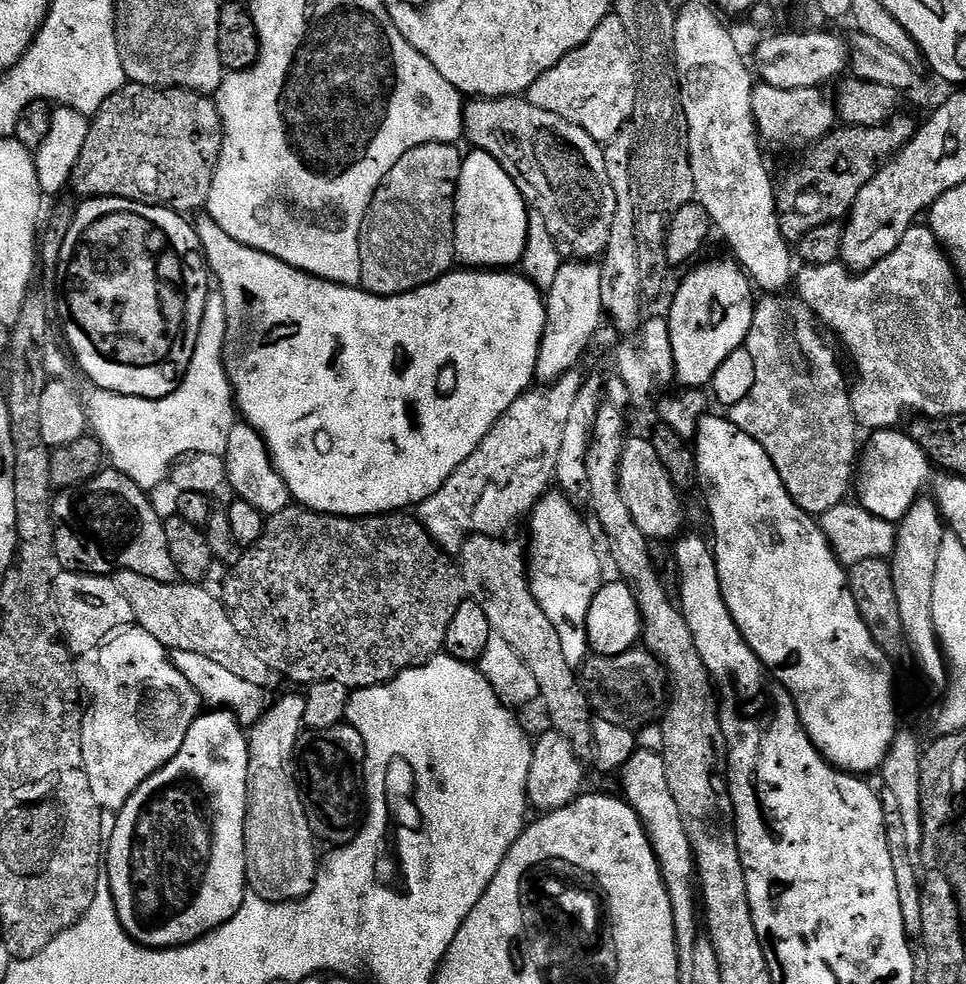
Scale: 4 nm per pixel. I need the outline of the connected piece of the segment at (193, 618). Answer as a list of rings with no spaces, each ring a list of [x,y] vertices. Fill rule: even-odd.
[[[117,572],[114,579],[122,594],[126,594],[130,606],[134,606],[136,624],[154,634],[164,648],[173,653],[202,654],[202,658],[218,662],[218,666],[238,674],[238,678],[265,690],[282,684],[280,673],[260,657],[238,630],[234,630],[234,622],[219,595],[211,596],[200,584],[154,582],[154,578],[133,572]]]

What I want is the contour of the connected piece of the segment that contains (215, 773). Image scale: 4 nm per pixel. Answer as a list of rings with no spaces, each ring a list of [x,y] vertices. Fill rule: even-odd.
[[[208,710],[196,717],[190,728],[190,734],[187,735],[187,740],[182,744],[182,750],[170,760],[166,762],[166,766],[158,769],[154,775],[146,780],[138,788],[136,793],[126,802],[124,808],[119,809],[117,825],[114,831],[114,838],[106,845],[106,878],[110,882],[110,890],[112,897],[116,903],[118,910],[118,918],[122,922],[124,929],[128,931],[129,936],[136,941],[137,944],[143,944],[145,948],[183,948],[186,944],[192,944],[196,940],[202,940],[212,932],[216,931],[226,922],[230,922],[230,918],[234,918],[234,914],[238,914],[238,910],[244,901],[244,893],[248,888],[248,863],[244,857],[244,819],[246,818],[246,810],[248,809],[248,736],[245,729],[242,727],[239,720],[227,710]]]

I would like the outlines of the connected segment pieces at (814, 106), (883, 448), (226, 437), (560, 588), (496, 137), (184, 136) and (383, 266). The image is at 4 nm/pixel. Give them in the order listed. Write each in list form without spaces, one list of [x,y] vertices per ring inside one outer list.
[[[760,82],[752,90],[752,109],[761,141],[772,144],[819,142],[838,124],[838,113],[831,95],[823,87],[806,90],[778,90]]]
[[[876,430],[871,433],[868,445],[863,445],[858,460],[858,503],[870,514],[883,520],[899,522],[916,500],[921,499],[928,479],[934,473],[934,465],[928,455],[916,445],[907,431]]]
[[[219,290],[209,291],[208,301],[206,302],[206,310],[202,314],[202,326],[198,330],[198,342],[194,346],[194,358],[190,362],[188,371],[184,373],[184,379],[180,385],[171,392],[169,396],[164,396],[160,400],[143,400],[137,396],[119,396],[117,392],[102,392],[99,390],[91,390],[92,392],[84,392],[82,399],[84,409],[88,415],[89,429],[94,433],[101,446],[104,447],[107,459],[110,461],[111,467],[117,472],[126,474],[126,478],[130,478],[139,488],[145,490],[153,490],[160,483],[169,479],[172,466],[176,461],[181,460],[183,456],[189,456],[197,452],[198,454],[218,454],[223,456],[230,446],[230,430],[234,430],[234,426],[238,423],[238,409],[236,407],[236,397],[232,390],[232,384],[228,380],[228,371],[224,365],[224,347],[226,346],[226,302],[222,298]]]
[[[549,490],[544,493],[540,503],[531,513],[532,520],[532,548],[530,544],[530,579],[534,598],[542,606],[546,618],[554,622],[558,634],[562,638],[562,650],[566,653],[575,654],[582,646],[588,644],[588,611],[592,600],[602,587],[600,580],[600,556],[596,553],[596,540],[588,529],[586,521],[580,517],[580,512],[569,497],[560,490]]]
[[[493,96],[472,98],[464,105],[465,141],[472,143],[473,149],[490,154],[514,178],[520,193],[535,211],[542,214],[546,230],[553,241],[556,240],[569,252],[569,257],[580,262],[592,262],[603,257],[610,242],[610,230],[614,227],[616,195],[610,186],[610,174],[606,174],[606,158],[601,141],[590,138],[582,126],[550,114],[550,110],[538,110],[527,98],[520,96]]]
[[[128,82],[91,121],[70,188],[80,198],[113,196],[196,214],[207,205],[223,152],[224,123],[211,95]]]
[[[442,142],[414,146],[414,150],[406,150],[406,154],[402,154],[402,158],[394,162],[394,170],[390,170],[390,174],[386,174],[386,178],[378,186],[362,222],[360,235],[362,274],[359,287],[364,291],[375,296],[401,296],[453,271],[457,263],[454,250],[456,187],[464,161],[464,156],[458,149],[456,144]]]

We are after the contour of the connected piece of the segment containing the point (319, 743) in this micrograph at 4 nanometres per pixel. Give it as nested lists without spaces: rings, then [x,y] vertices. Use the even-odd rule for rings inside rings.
[[[341,722],[330,726],[326,730],[308,730],[301,735],[298,745],[298,772],[299,781],[304,797],[304,809],[306,810],[306,818],[310,822],[310,830],[313,837],[317,841],[325,840],[328,846],[343,846],[349,844],[354,838],[358,838],[358,834],[364,829],[366,823],[366,785],[364,782],[364,763],[366,762],[366,742],[362,742],[362,734],[358,734],[358,730],[354,730],[354,726],[347,722]]]

